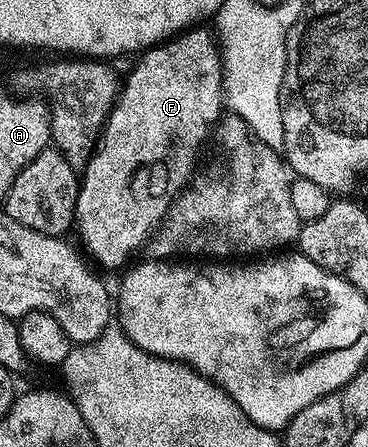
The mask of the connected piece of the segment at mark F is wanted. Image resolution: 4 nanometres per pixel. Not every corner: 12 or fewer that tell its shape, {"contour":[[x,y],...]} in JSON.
{"contour":[[210,27],[148,48],[82,169],[74,227],[119,268],[225,112]]}

